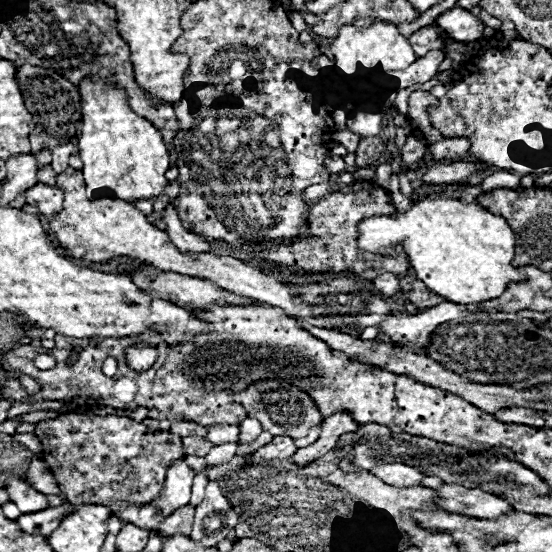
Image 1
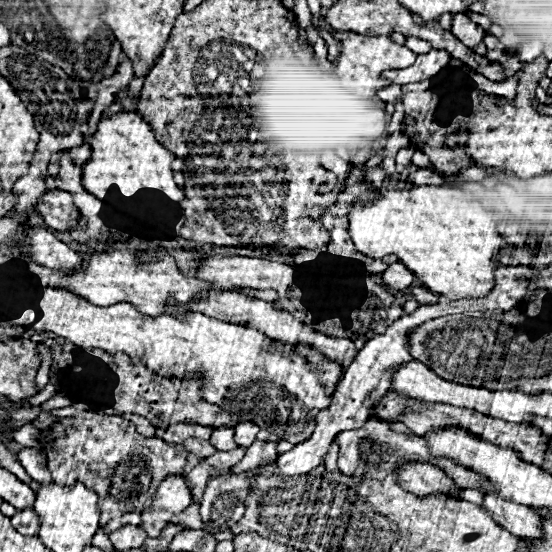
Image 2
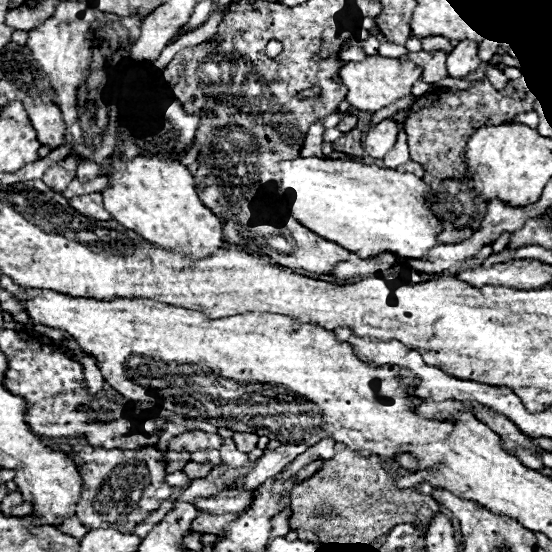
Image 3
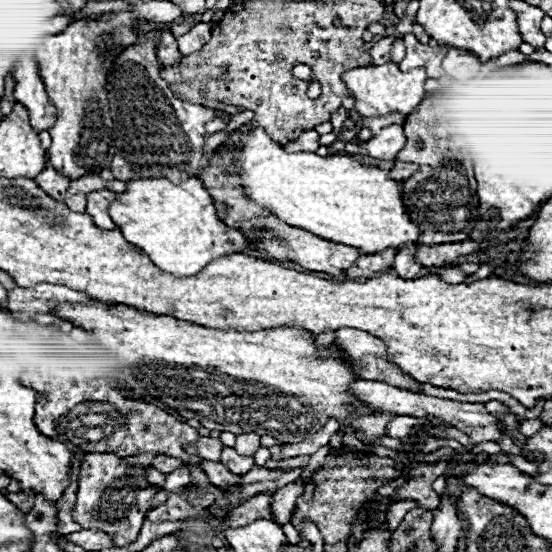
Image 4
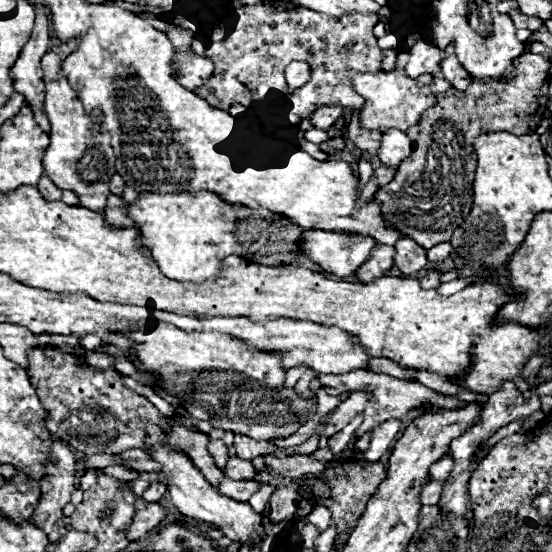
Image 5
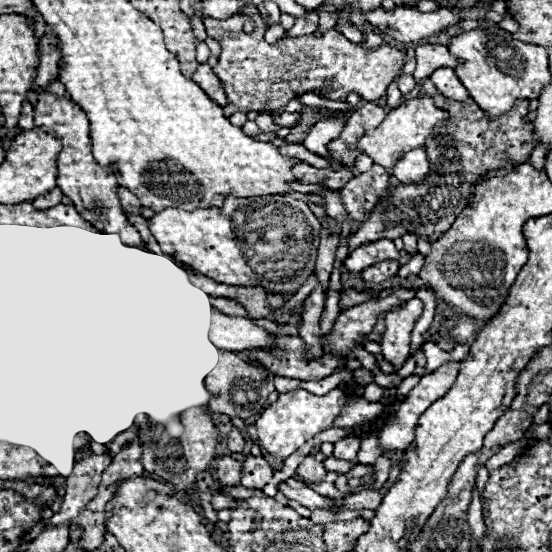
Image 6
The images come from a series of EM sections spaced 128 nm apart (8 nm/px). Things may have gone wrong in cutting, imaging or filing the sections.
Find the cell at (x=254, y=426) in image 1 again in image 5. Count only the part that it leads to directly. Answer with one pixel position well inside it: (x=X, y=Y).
(x=246, y=447)

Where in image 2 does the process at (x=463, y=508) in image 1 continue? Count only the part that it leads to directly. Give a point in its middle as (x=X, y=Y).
(x=522, y=521)

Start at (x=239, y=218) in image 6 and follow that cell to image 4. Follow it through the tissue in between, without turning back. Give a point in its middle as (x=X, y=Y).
(x=176, y=225)

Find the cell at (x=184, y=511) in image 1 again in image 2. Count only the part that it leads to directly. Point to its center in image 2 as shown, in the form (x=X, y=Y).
(x=190, y=519)

